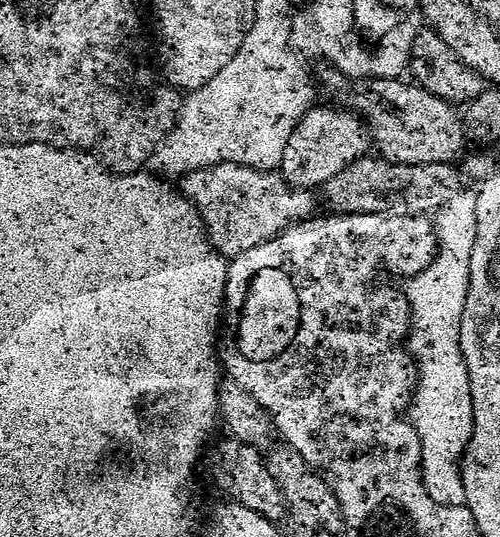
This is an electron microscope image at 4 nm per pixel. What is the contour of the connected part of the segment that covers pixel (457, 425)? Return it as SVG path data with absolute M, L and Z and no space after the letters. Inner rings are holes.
M462 189L451 201L447 201L436 210L437 253L418 275L408 276L403 283L403 294L406 303L409 304L407 350L412 355L415 364L411 422L415 433L421 439L421 480L431 501L439 505L455 505L456 507L462 506L465 502L465 490L461 480L461 455L465 452L465 446L473 428L471 389L467 377L467 365L463 361L463 353L459 345L459 325L463 317L463 301L467 301L469 262L477 232L476 204L476 194L472 190Z

